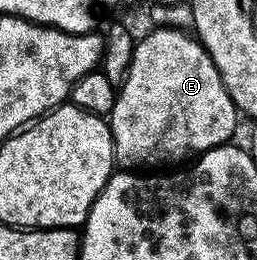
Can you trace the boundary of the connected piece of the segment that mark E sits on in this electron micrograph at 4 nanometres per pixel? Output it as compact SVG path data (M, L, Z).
M154 27L150 29L150 32L143 39L141 36L135 42L134 52L132 53L132 65L128 65L126 79L122 86L117 88L114 104L108 116L112 141L114 142L115 164L122 169L162 169L165 168L162 167L165 163L174 163L170 165L185 164L187 161L202 155L205 151L210 151L213 147L227 146L233 140L230 138L233 137L234 130L238 127L238 119L240 120L240 112L236 109L232 97L228 97L228 89L224 89L224 81L220 81L220 73L216 69L216 65L212 65L212 57L202 48L197 38L193 34L177 27Z

